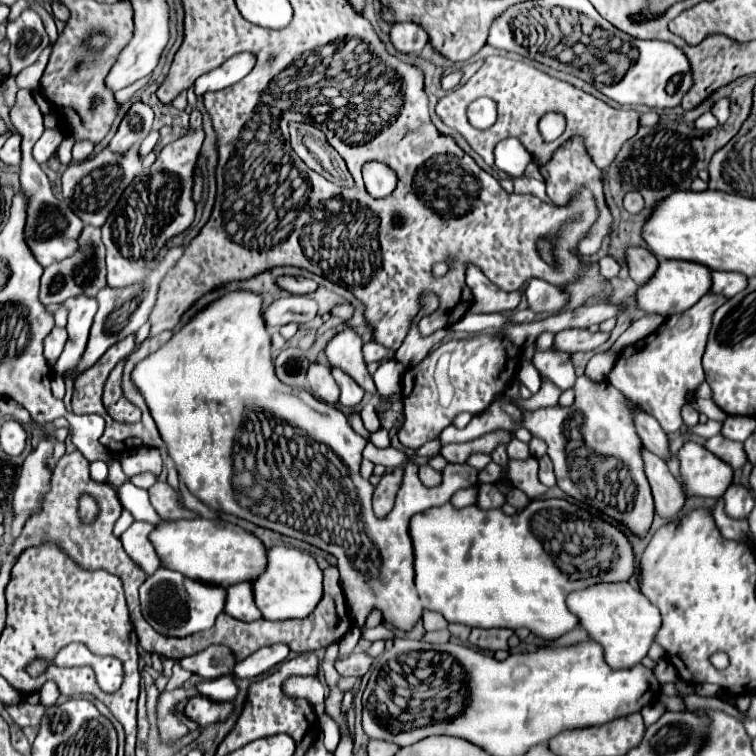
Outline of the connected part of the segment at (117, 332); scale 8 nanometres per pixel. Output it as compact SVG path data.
M172 247L168 249L168 253L164 255L164 259L138 283L130 285L130 287L122 287L122 289L112 289L112 287L106 287L98 293L98 313L94 317L94 325L92 325L92 331L90 331L90 341L88 341L88 347L80 359L80 365L78 365L78 371L70 373L72 377L76 377L78 373L82 373L84 369L92 367L114 343L126 339L128 335L134 335L146 321L148 321L148 315L154 307L154 301L156 301L156 293L158 293L158 285L162 281L162 277L166 275L166 271L178 261L178 257L182 257L182 249L184 247Z

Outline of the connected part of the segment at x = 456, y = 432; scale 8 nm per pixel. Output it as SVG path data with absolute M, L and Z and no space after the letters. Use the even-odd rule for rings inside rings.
M584 375L576 379L574 383L574 403L570 407L548 407L538 411L522 411L524 421L514 423L498 403L492 403L492 407L482 413L474 415L474 419L464 427L458 429L456 425L446 427L440 433L442 445L446 443L468 443L484 433L490 433L494 429L518 429L526 427L534 437L542 439L548 445L548 457L554 463L556 473L556 485L570 495L572 499L586 503L612 521L624 523L632 535L638 539L644 539L654 517L654 499L650 493L650 485L644 475L642 467L642 441L636 435L634 423L632 423L632 405L618 389L614 389L608 381L592 383ZM594 453L604 457L608 465L602 465L600 459L594 459Z

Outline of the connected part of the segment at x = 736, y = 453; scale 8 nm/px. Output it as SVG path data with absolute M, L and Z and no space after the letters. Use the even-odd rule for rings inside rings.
M716 435L716 437L708 439L704 445L706 445L706 449L710 449L710 453L714 453L722 461L726 461L732 469L740 469L748 461L748 457L744 453L744 445L738 441L728 441L728 439Z

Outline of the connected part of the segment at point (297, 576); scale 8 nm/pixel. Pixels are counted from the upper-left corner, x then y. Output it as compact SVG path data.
M274 545L266 549L266 569L252 581L252 591L254 603L260 609L262 619L304 619L322 599L322 569L316 565L312 555L296 547Z

